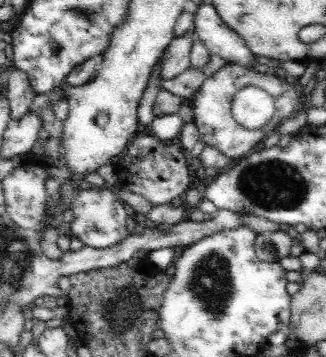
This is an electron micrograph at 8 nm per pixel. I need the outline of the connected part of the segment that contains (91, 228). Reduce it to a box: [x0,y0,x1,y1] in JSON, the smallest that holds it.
[68,185,129,249]

